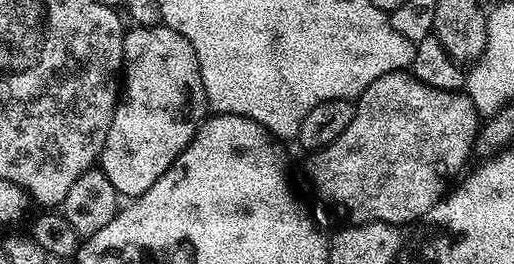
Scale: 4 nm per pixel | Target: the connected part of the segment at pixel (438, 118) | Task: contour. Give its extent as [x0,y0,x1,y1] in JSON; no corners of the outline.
[309,71,479,227]

